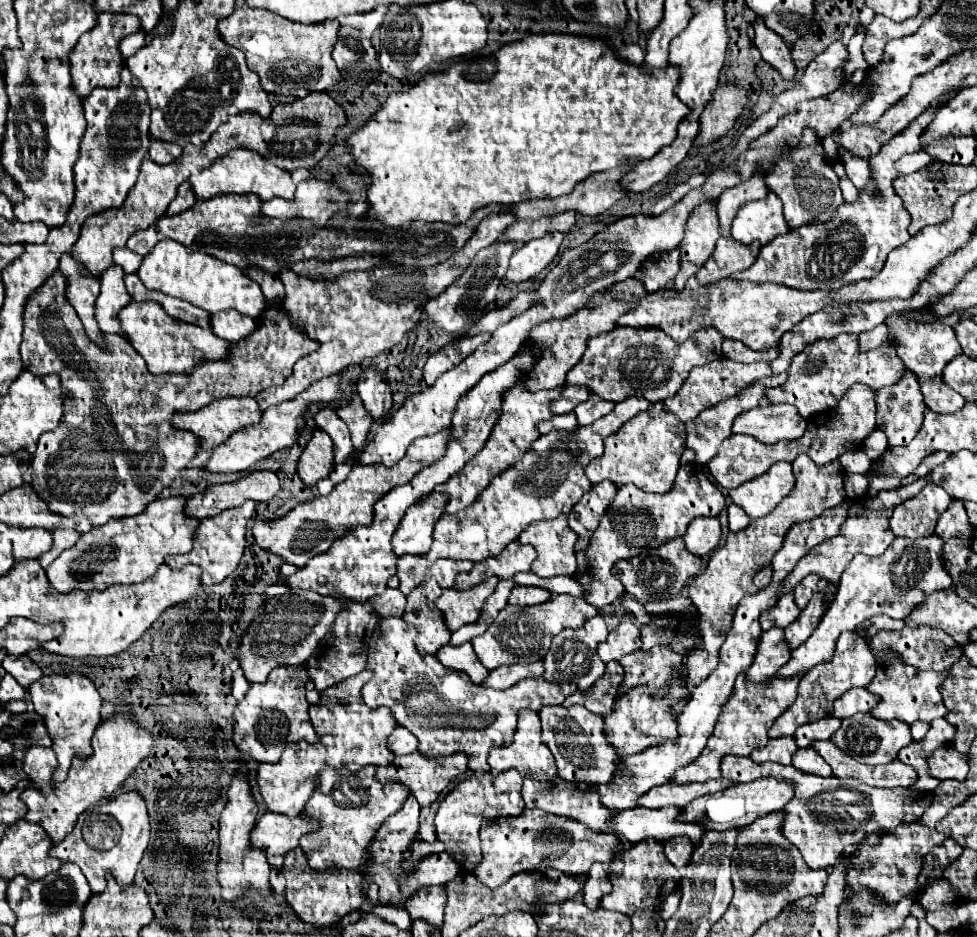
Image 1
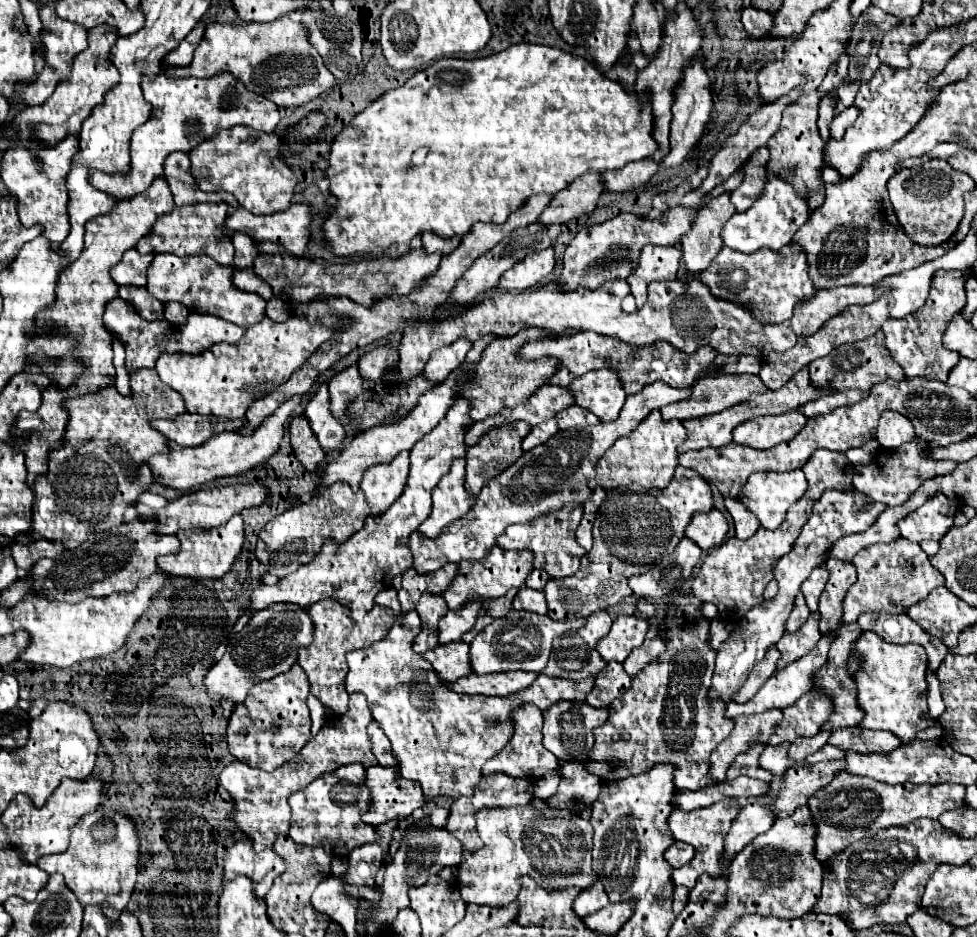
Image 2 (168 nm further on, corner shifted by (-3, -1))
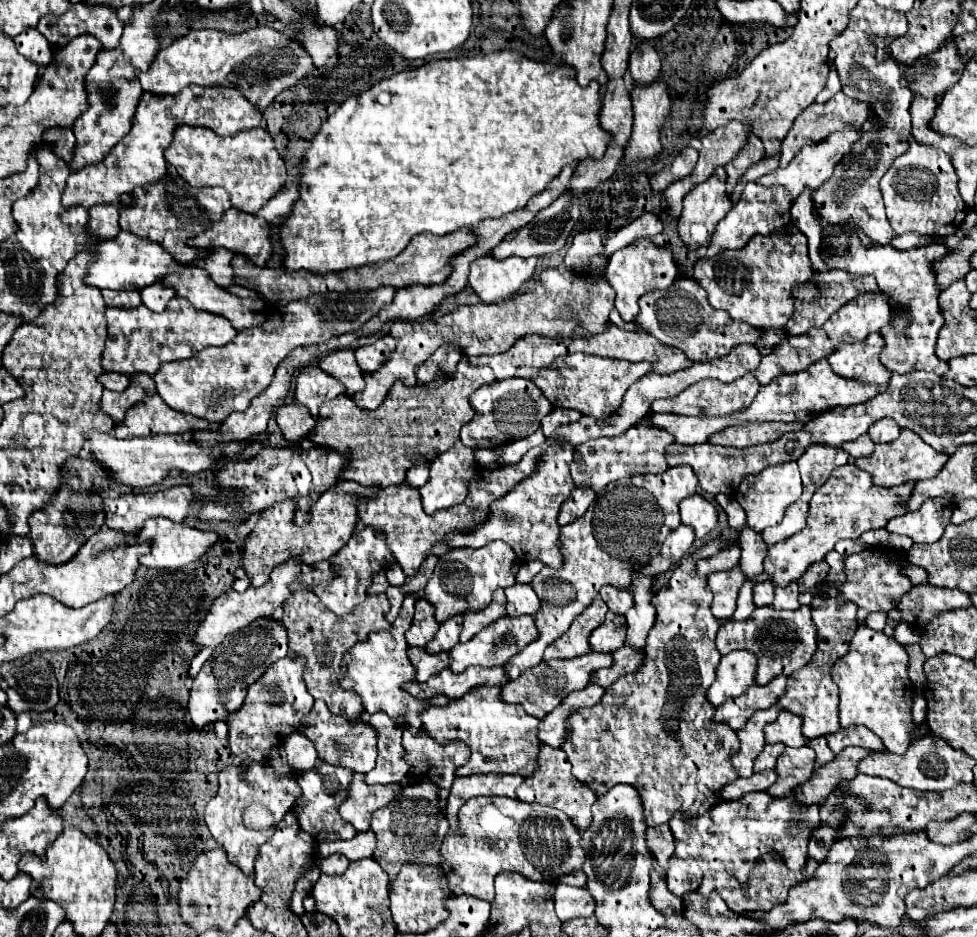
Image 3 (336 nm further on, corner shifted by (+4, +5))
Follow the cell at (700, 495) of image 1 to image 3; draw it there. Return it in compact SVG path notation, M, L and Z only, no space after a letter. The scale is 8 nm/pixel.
M689 466L667 468L665 472L661 472L657 476L651 476L651 474L631 476L627 480L619 480L619 482L609 484L605 488L605 492L595 500L595 504L591 504L591 508L579 520L575 520L573 524L561 526L561 530L559 530L559 550L563 554L563 568L551 570L551 568L545 566L533 578L531 586L533 586L533 590L537 592L537 596L541 600L541 610L533 616L535 626L539 630L539 636L537 636L537 640L533 640L525 650L515 654L503 666L507 680L519 678L521 672L539 664L543 660L543 650L553 640L557 640L563 632L569 630L575 616L579 616L591 604L591 600L599 594L601 586L611 584L611 586L619 586L619 588L629 588L631 570L637 564L645 564L645 562L649 562L651 558L655 558L659 554L659 548L661 548L663 540L677 528L677 506L679 506L679 502L687 496L693 496L695 492L697 492L697 480L695 480L695 474L691 472Z

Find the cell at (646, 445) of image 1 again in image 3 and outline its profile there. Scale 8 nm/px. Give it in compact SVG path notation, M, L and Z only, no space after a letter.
M639 422L635 428L629 428L623 436L615 436L611 440L589 440L579 444L571 462L571 476L577 488L591 488L593 492L601 492L607 484L617 482L619 478L629 478L635 474L659 474L669 466L665 462L665 448L673 442L669 432L661 428L647 428L647 424Z

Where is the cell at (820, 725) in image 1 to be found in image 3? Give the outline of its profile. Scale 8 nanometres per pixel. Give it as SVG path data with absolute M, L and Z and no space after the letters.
M807 746L803 748L787 748L785 754L777 760L779 780L767 790L775 796L787 796L793 788L811 778L815 764L815 752Z

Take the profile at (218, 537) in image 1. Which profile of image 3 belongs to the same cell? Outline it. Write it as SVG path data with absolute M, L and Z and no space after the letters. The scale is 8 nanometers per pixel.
M151 518L145 520L143 528L135 534L135 538L131 538L131 544L143 544L149 542L151 544L151 552L147 556L141 556L139 562L147 568L181 568L187 566L189 562L199 560L203 554L207 554L207 550L217 542L217 534L215 532L201 532L201 530L193 530L187 524L179 524L179 522L171 522L171 520L163 520L163 518Z

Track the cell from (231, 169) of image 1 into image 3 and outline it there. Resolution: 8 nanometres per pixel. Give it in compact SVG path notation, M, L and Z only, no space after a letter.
M181 124L175 130L173 144L167 148L167 164L195 188L225 188L231 204L247 214L257 214L259 208L283 188L287 178L285 162L277 154L273 138L263 128L251 128L223 138L209 128Z

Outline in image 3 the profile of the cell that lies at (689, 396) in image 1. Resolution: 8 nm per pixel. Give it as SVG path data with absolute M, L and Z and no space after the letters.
M751 374L731 382L731 384L719 384L717 380L703 380L699 384L693 384L679 396L673 396L671 400L655 400L651 404L653 412L671 412L671 414L685 414L685 416L727 416L733 412L739 412L751 404L755 398L755 392L759 390L759 382L751 378Z

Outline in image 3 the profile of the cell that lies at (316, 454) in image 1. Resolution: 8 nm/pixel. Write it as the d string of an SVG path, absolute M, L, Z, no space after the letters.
M299 402L281 404L275 412L275 420L277 420L277 424L279 424L287 442L299 442L317 424L317 420L311 416L309 408L299 404Z

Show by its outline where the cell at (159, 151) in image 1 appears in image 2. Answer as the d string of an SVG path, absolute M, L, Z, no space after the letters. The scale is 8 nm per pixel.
M182 152L170 154L170 158L164 160L164 176L170 184L176 206L192 206L192 204L200 204L200 202L208 202L208 204L226 202L226 204L230 204L230 212L236 212L236 208L238 208L238 200L232 194L226 194L226 192L206 194L206 192L198 190L198 184L194 182L194 178L190 174L188 154L182 154Z

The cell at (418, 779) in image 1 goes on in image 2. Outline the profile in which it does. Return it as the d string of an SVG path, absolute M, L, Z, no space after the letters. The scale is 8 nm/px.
M372 766L366 770L366 784L372 790L370 812L364 814L366 824L386 824L394 818L410 816L416 808L426 804L422 786L414 780L406 780L398 772L400 766Z

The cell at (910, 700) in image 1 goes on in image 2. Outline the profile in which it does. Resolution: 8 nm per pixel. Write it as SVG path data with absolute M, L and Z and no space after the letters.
M864 632L858 638L856 646L858 646L858 652L864 656L864 668L854 678L856 686L858 686L858 704L866 712L860 726L870 728L870 730L888 730L888 732L896 734L898 738L902 738L902 742L912 740L918 730L932 726L936 720L928 714L928 706L926 706L928 660L926 660L926 652L922 650L922 646L918 646L918 644L888 644L874 632Z

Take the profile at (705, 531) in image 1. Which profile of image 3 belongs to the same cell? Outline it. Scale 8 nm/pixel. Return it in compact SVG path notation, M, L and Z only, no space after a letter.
M701 494L681 500L681 522L693 526L697 538L705 538L717 524L717 510L711 502L703 500Z

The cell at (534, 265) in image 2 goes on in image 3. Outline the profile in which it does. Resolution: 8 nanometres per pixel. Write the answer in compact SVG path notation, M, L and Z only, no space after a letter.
M491 256L477 258L471 264L469 286L483 302L505 300L517 294L521 286L531 278L537 258L509 256L505 260L495 260Z

